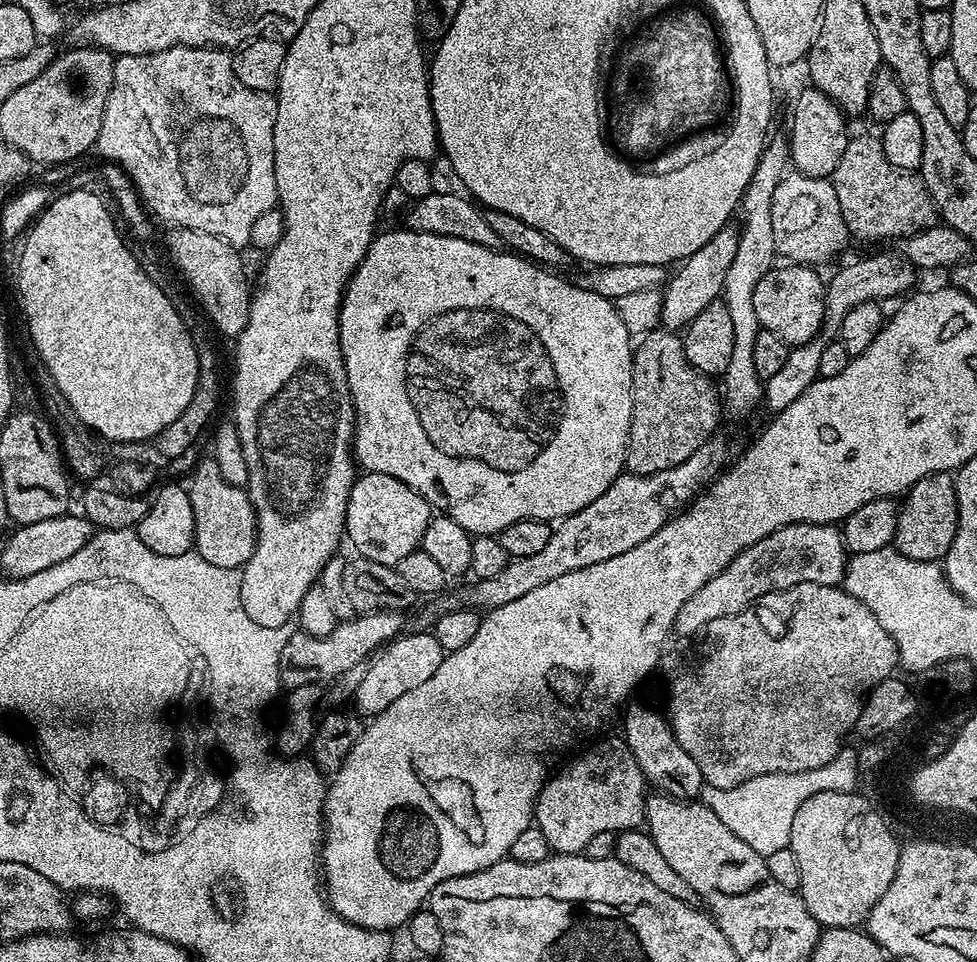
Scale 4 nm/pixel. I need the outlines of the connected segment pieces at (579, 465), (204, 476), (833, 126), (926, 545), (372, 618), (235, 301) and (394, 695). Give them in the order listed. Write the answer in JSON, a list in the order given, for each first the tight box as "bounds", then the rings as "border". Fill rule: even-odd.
[{"bounds":[340,232,634,537],"border":[[[384,232],[372,241],[368,248],[368,253],[364,255],[364,260],[356,267],[348,287],[344,290],[344,301],[340,303],[340,349],[344,355],[344,365],[348,375],[348,385],[350,394],[354,402],[356,411],[356,435],[354,437],[354,460],[361,469],[378,474],[390,474],[390,478],[398,478],[398,482],[406,482],[418,494],[422,494],[428,499],[433,509],[439,510],[443,515],[454,518],[458,526],[462,526],[473,537],[496,536],[506,526],[510,526],[519,520],[546,520],[549,522],[559,522],[565,516],[574,514],[594,498],[598,498],[614,482],[614,478],[625,471],[626,457],[628,454],[628,431],[632,421],[632,354],[634,351],[633,337],[629,336],[626,326],[622,326],[622,318],[616,312],[616,305],[611,300],[602,298],[590,290],[581,288],[579,283],[563,280],[560,274],[549,270],[531,260],[525,260],[522,256],[517,256],[508,250],[497,250],[478,246],[474,242],[462,242],[462,238],[446,238],[442,234],[426,234],[425,232]]]},{"bounds":[186,458,256,569],"border":[[[211,458],[197,462],[186,487],[190,506],[194,506],[195,555],[214,566],[243,569],[256,545],[256,515],[247,491],[226,482],[218,470],[218,462]]]},{"bounds":[787,86,850,177],"border":[[[805,86],[792,108],[792,132],[787,133],[788,149],[792,155],[791,167],[807,176],[831,177],[850,139],[850,131],[844,125],[844,120],[845,113],[829,96],[817,88]]]},{"bounds":[894,472,958,562],"border":[[[931,472],[914,482],[903,493],[898,507],[898,526],[894,547],[906,558],[922,562],[940,562],[950,550],[958,530],[958,498],[956,482],[952,472]]]},{"bounds":[280,610,405,690],"border":[[[400,610],[365,612],[353,615],[353,620],[341,619],[334,630],[325,636],[311,636],[305,632],[293,631],[292,637],[282,646],[280,659],[280,683],[291,690],[307,684],[323,685],[341,676],[351,668],[359,667],[385,642],[391,641],[401,631],[405,613]]]},{"bounds":[167,226,250,338],"border":[[[175,226],[167,230],[169,231],[167,255],[175,271],[182,277],[183,283],[187,287],[188,284],[192,287],[191,295],[198,301],[203,315],[209,321],[213,320],[217,330],[225,332],[229,338],[239,336],[248,321],[250,299],[250,284],[248,288],[248,276],[244,273],[243,262],[240,261],[241,253],[222,238],[214,234],[206,234],[202,230]]]},{"bounds":[354,630,446,718],"border":[[[412,630],[409,636],[404,635],[397,635],[391,642],[385,643],[371,657],[372,665],[368,664],[364,668],[362,682],[358,682],[354,693],[354,705],[356,704],[357,710],[364,718],[374,717],[386,710],[390,702],[398,702],[402,694],[422,686],[422,682],[427,682],[433,676],[434,670],[442,666],[446,653],[442,646],[438,646],[435,634],[428,630]]]}]

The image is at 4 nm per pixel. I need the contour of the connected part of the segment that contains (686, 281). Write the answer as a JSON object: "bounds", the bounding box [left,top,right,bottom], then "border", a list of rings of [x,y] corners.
{"bounds":[660,226,739,329],"border":[[[725,226],[722,230],[718,230],[718,234],[714,234],[714,238],[710,238],[710,242],[706,242],[706,246],[702,246],[702,250],[698,250],[683,261],[675,269],[677,272],[671,273],[660,302],[660,324],[665,329],[687,328],[690,322],[694,322],[694,318],[698,318],[698,314],[702,314],[702,310],[706,310],[706,306],[710,306],[710,302],[717,300],[723,293],[726,270],[730,270],[730,262],[734,262],[739,237],[739,227]]]}

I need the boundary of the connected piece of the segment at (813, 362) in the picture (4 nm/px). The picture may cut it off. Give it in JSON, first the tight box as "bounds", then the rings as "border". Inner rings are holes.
{"bounds":[762,252,918,414],"border":[[[876,252],[873,256],[864,256],[861,260],[838,269],[832,280],[830,276],[824,290],[824,321],[820,324],[818,334],[810,342],[789,347],[782,370],[778,370],[778,374],[774,374],[774,378],[770,378],[763,385],[762,404],[763,407],[769,408],[769,413],[775,414],[786,410],[786,406],[790,406],[790,402],[794,402],[794,398],[798,398],[802,390],[806,390],[818,379],[818,361],[822,359],[822,350],[826,350],[826,346],[839,337],[842,318],[854,306],[888,300],[891,296],[903,297],[913,291],[912,283],[916,280],[918,269],[915,264],[908,261],[907,256],[896,252]]]}

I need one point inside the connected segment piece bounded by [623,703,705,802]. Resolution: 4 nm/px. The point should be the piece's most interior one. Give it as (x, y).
(647, 734)

